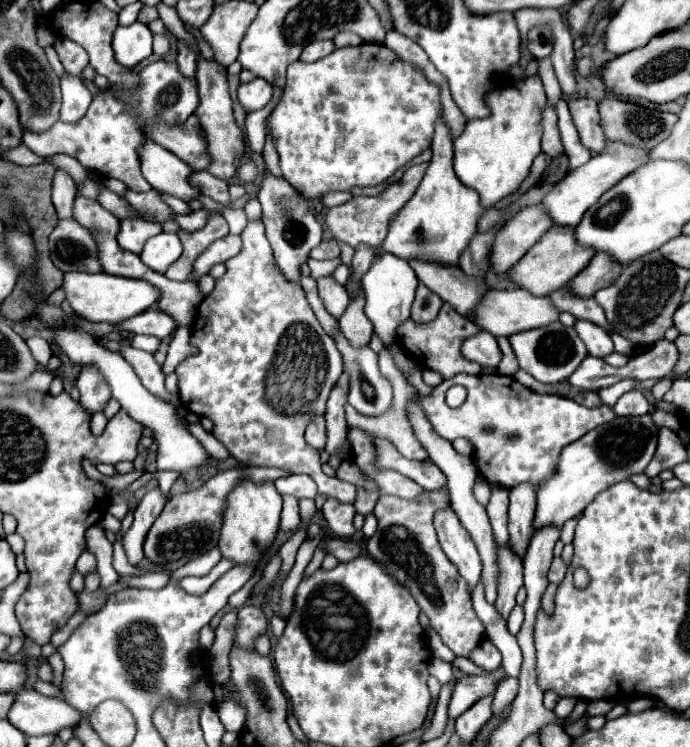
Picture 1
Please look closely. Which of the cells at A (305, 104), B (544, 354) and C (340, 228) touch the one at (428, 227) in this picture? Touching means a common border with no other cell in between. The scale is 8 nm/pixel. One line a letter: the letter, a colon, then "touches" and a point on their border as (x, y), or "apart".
A: touches (433, 129)
B: apart
C: touches (395, 215)

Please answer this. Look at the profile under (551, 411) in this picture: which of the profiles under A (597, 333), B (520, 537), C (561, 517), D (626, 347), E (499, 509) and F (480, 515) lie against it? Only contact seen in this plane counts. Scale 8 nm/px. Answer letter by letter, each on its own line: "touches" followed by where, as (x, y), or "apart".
A: apart
B: touches (523, 483)
C: touches (572, 442)
D: apart
E: touches (500, 486)
F: touches (431, 423)

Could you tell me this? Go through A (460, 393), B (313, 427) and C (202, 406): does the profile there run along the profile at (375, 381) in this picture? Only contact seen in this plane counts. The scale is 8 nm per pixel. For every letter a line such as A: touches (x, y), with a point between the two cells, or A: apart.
A: apart
B: apart
C: touches (340, 353)

